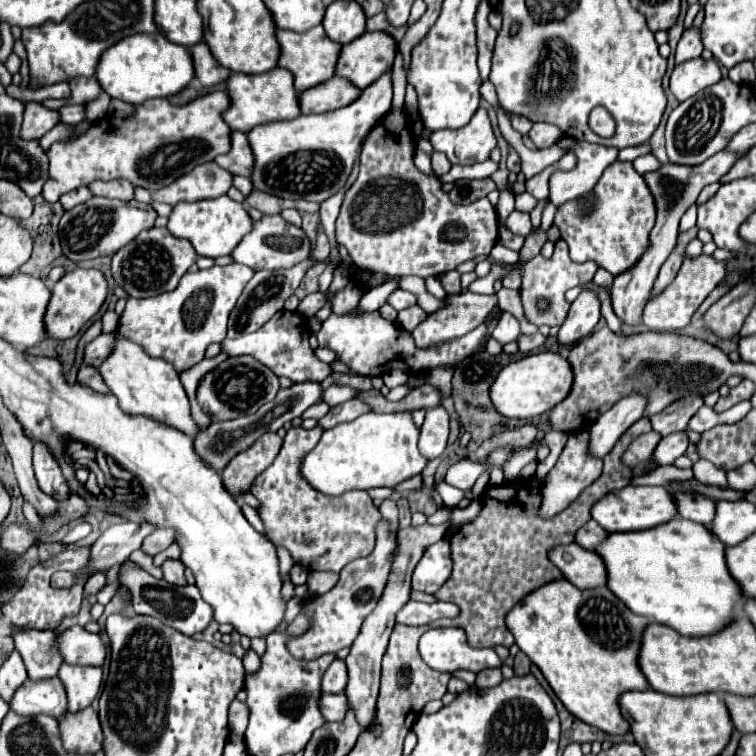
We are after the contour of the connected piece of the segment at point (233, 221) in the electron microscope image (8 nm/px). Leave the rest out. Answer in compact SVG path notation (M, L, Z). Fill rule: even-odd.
M222 195L216 199L174 205L166 227L174 237L188 239L198 255L216 259L222 255L230 255L230 251L240 243L242 235L246 235L246 231L250 231L250 223L252 223L252 219L246 213L244 205L232 201L228 195Z

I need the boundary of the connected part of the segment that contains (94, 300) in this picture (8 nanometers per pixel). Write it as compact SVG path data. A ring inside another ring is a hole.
M74 269L66 273L54 287L52 287L52 299L46 307L46 335L64 341L74 337L102 307L104 299L108 295L108 283L98 269Z

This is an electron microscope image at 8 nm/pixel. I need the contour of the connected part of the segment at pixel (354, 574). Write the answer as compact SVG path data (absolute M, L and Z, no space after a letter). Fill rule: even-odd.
M382 519L376 527L376 549L368 557L348 563L340 571L338 585L332 591L318 595L312 603L308 603L306 613L312 619L312 629L308 633L304 633L302 637L288 641L290 653L296 659L316 659L324 653L336 653L354 643L356 635L360 633L362 621L366 619L366 615L370 615L370 611L374 611L374 607L386 587L386 579L390 573L390 563L394 559L396 545L398 545L396 535L392 535L388 531L388 521Z

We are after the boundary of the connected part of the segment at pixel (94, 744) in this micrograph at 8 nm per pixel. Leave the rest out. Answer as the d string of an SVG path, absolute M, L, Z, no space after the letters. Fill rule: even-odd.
M88 707L86 711L78 711L78 713L66 713L60 721L60 733L62 733L62 743L64 749L70 753L98 753L102 751L102 741L104 741L104 733L100 731L100 721L98 721L98 713Z

